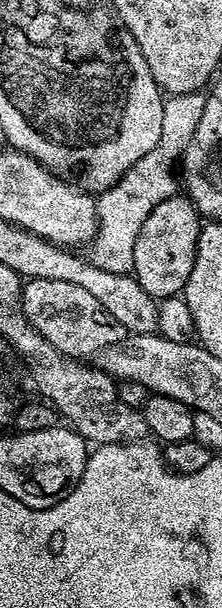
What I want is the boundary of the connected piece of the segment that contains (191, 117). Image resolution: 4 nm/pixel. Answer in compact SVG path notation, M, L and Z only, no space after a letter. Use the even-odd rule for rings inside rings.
M200 92L167 97L160 140L156 146L152 146L108 191L97 197L98 231L90 244L92 250L88 252L88 258L94 265L109 273L128 274L133 271L136 237L152 210L177 193L176 182L182 153L195 132L196 123L200 122L205 105L205 95Z

